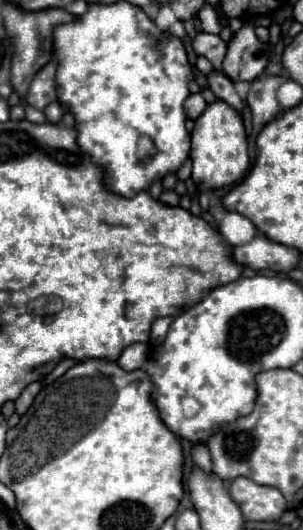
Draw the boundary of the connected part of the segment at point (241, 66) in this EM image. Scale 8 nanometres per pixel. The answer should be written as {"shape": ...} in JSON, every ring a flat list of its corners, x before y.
{"shape":[[243,24,243,28,233,36,225,60,223,72,233,82,251,82,255,80,267,66,271,54,271,44,261,42,255,36,255,28,251,24]]}

